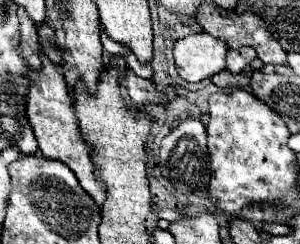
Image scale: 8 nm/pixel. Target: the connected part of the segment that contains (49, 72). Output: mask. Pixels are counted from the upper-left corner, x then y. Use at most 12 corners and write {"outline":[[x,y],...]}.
{"outline":[[41,54],[29,72],[29,124],[45,158],[67,164],[101,206],[95,176],[61,70]]}

